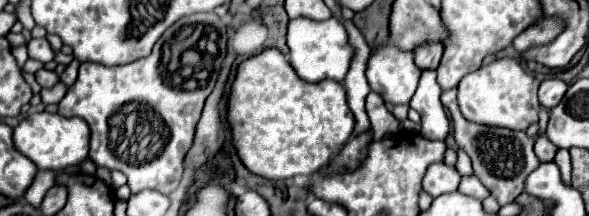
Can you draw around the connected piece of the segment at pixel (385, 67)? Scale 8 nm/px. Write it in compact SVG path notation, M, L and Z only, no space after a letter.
M380 47L370 55L366 77L372 87L390 105L408 105L422 71L416 67L412 53L396 47Z

